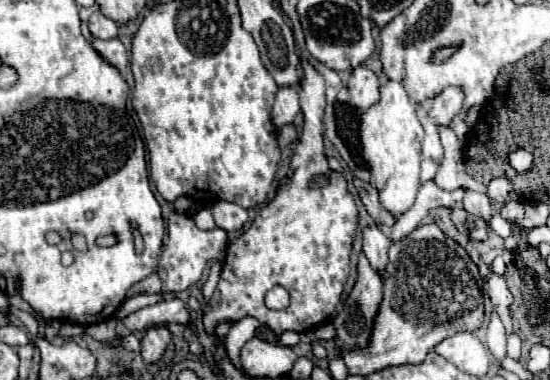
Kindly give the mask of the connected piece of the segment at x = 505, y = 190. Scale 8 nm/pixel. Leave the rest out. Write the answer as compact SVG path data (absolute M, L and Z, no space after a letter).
M493 178L487 186L489 198L505 204L509 200L519 200L519 192L515 192L515 188L511 186L511 182L507 178Z

